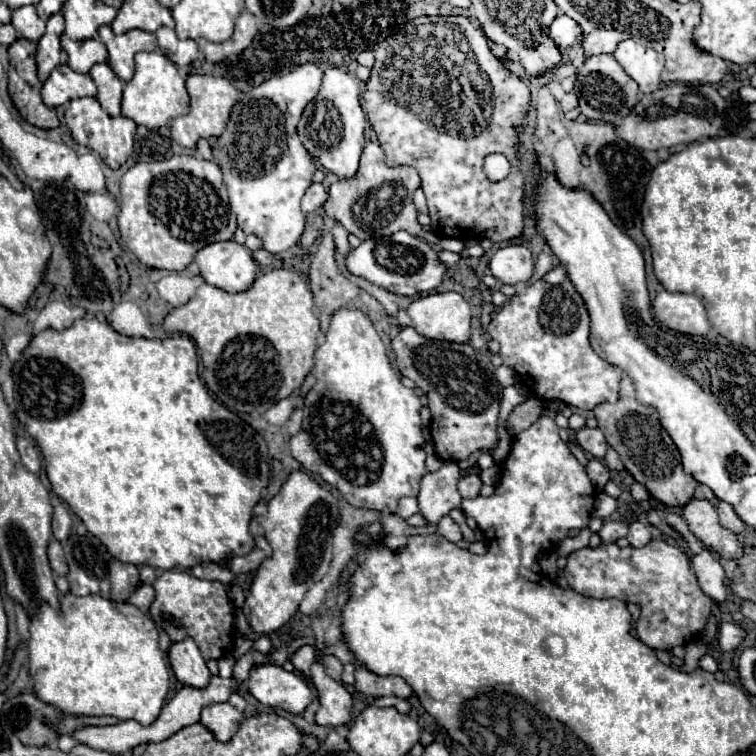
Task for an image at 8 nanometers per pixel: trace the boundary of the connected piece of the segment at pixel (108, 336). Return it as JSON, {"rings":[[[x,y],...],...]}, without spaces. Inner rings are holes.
{"rings":[[[81,317],[63,331],[39,331],[23,351],[21,359],[13,365],[13,381],[17,419],[39,445],[53,491],[63,501],[67,501],[71,511],[81,517],[89,533],[93,533],[115,559],[133,565],[151,565],[157,569],[173,569],[177,565],[191,569],[203,561],[225,563],[235,555],[247,555],[255,547],[249,533],[249,521],[253,517],[253,507],[261,499],[261,489],[267,487],[267,443],[253,427],[211,399],[197,375],[197,353],[193,341],[187,335],[167,339],[135,339],[113,331],[105,319]]]}

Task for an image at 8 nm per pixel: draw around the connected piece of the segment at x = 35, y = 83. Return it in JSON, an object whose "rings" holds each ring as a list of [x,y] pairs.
{"rings":[[[17,39],[9,45],[9,95],[19,115],[41,129],[59,127],[55,109],[47,107],[41,99],[41,81],[35,65],[37,43],[29,39]]]}

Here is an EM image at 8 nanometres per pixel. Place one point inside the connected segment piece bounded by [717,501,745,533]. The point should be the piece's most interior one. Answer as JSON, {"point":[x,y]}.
{"point":[730,519]}

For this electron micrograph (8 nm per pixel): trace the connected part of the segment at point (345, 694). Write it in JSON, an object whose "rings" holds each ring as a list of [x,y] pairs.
{"rings":[[[315,661],[311,665],[311,679],[319,693],[319,709],[315,713],[317,725],[339,727],[351,721],[351,693],[347,687],[335,679],[331,679],[323,667],[323,663]]]}

